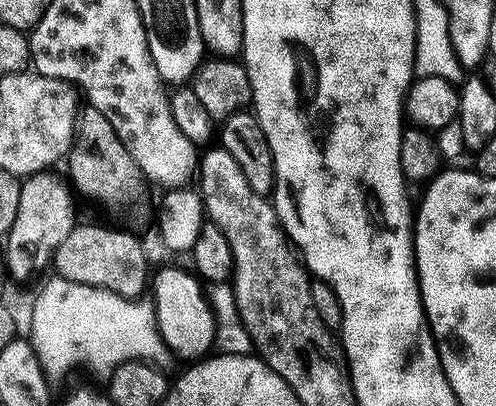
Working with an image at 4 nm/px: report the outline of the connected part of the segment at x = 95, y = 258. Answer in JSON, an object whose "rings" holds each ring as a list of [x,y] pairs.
{"rings":[[[88,223],[72,228],[70,234],[56,246],[54,252],[55,274],[66,281],[74,281],[91,287],[105,287],[128,298],[141,294],[140,290],[150,279],[148,259],[144,247],[128,231],[115,231],[112,227],[95,227]]]}

